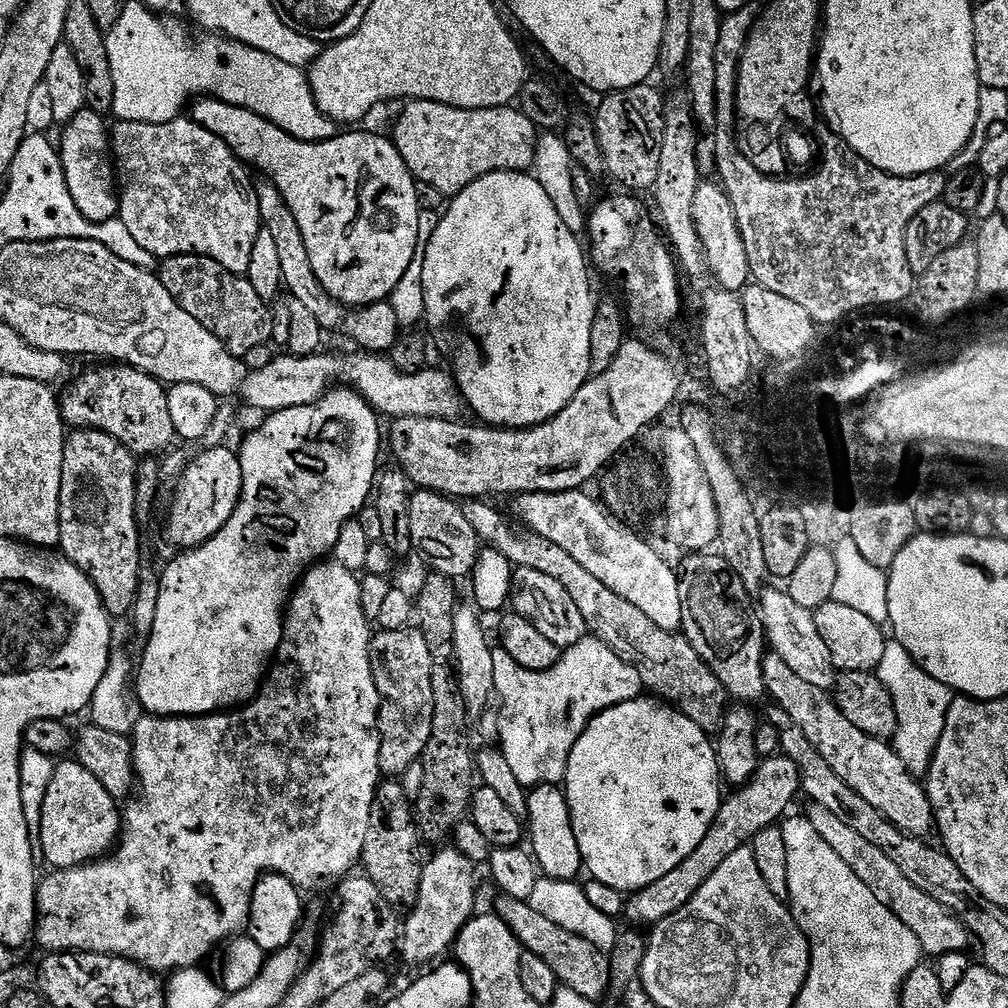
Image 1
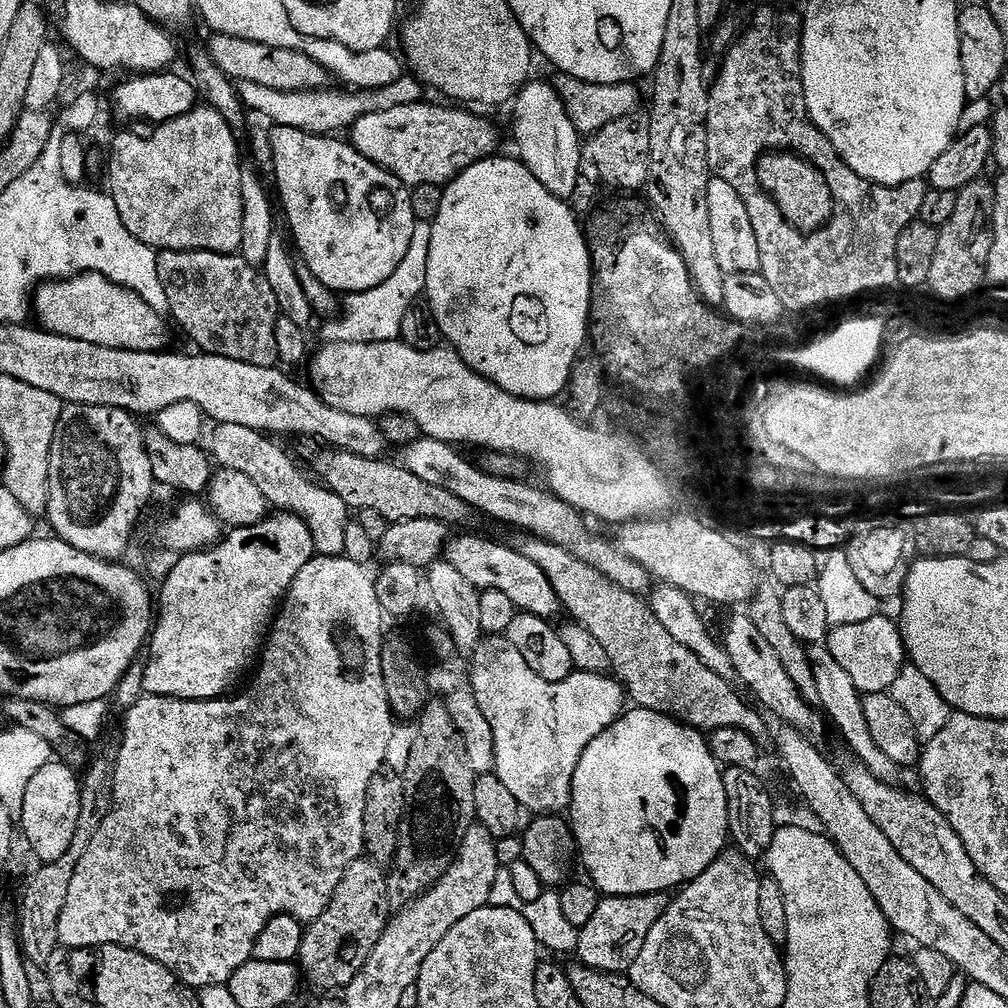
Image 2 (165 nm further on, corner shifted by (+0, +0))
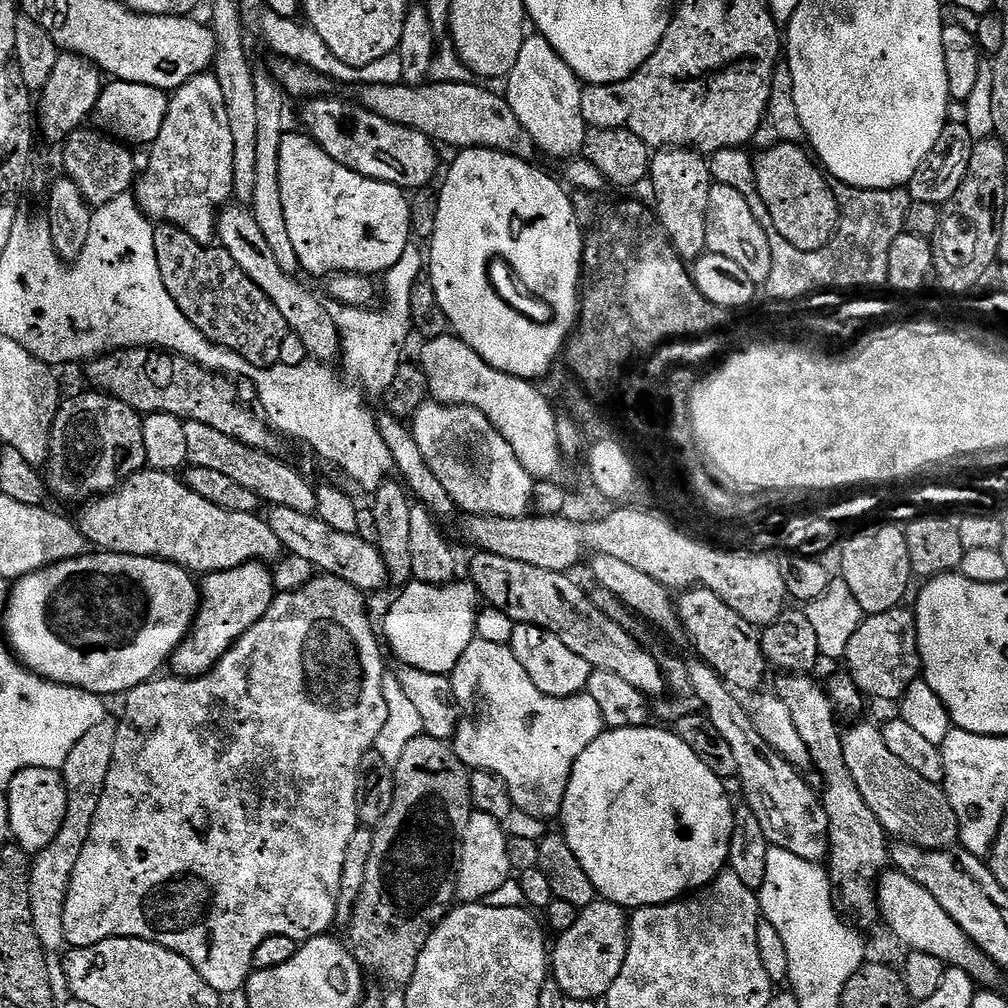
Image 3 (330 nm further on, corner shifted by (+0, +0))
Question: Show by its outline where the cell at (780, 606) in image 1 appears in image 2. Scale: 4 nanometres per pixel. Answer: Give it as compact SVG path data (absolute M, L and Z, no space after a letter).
M824 644L811 645L807 651L808 660L813 666L814 681L818 684L820 700L818 704L823 715L830 721L831 727L833 724L848 739L849 746L853 748L849 749L854 753L856 759L861 760L875 776L889 782L899 781L902 770L894 762L890 762L890 758L886 758L886 754L882 754L882 750L878 750L878 742L874 742L874 737L870 734L870 726L866 723L864 696L854 686L850 674L846 674L846 670L842 670L838 658L834 658L834 654L830 654L830 650Z

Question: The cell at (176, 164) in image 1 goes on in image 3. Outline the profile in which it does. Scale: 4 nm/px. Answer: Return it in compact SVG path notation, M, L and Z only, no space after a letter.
M215 74L190 78L171 93L166 122L162 122L162 134L158 134L150 152L152 157L148 160L148 169L139 173L134 184L138 206L149 220L173 224L190 234L194 241L211 245L216 240L217 215L233 199L234 190L234 137L230 135L230 117L226 114L222 86L218 86Z

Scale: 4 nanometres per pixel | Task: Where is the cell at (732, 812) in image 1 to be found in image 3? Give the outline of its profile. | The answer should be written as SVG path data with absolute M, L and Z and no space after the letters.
M595 899L592 904L579 909L574 926L555 937L556 948L550 952L551 979L570 998L599 1001L607 997L614 978L622 971L628 949L630 920L625 909L608 900Z

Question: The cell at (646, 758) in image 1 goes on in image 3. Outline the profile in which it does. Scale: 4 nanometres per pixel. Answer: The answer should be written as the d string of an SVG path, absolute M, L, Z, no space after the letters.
M645 726L640 728L608 728L582 754L578 754L578 762L574 762L572 773L566 786L566 794L562 802L562 810L558 817L562 833L570 850L574 852L582 869L586 872L590 882L593 883L597 897L608 900L625 910L638 908L652 908L655 904L670 904L673 900L681 899L685 893L692 894L706 885L711 884L721 872L725 871L728 863L728 851L730 850L730 838L732 837L732 814L734 803L728 797L724 789L725 781L714 774L708 766L692 752L690 746L682 741L675 731L664 728L652 728Z

